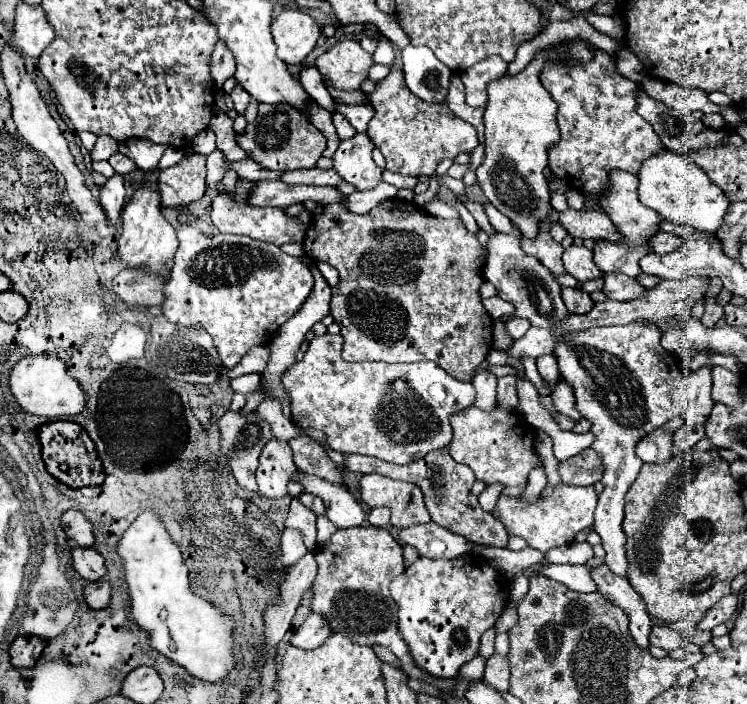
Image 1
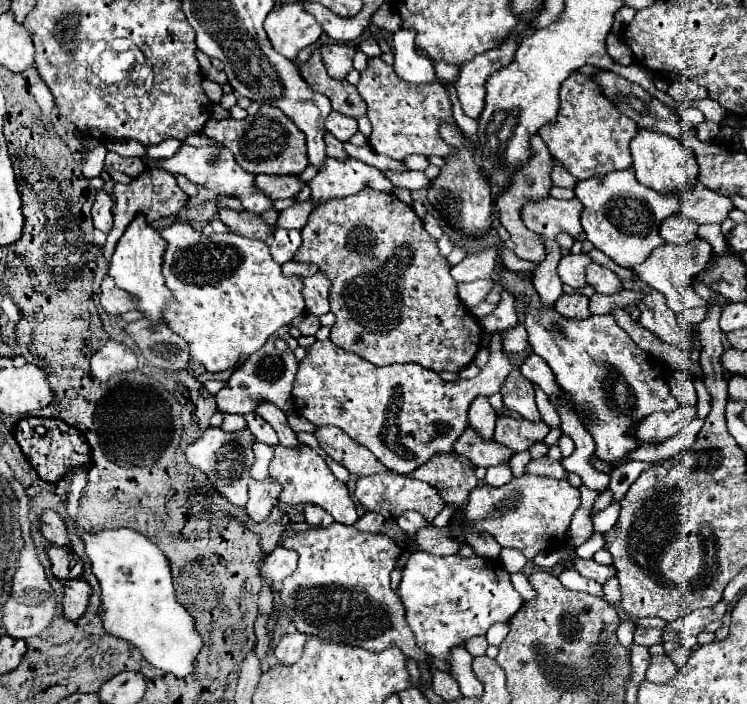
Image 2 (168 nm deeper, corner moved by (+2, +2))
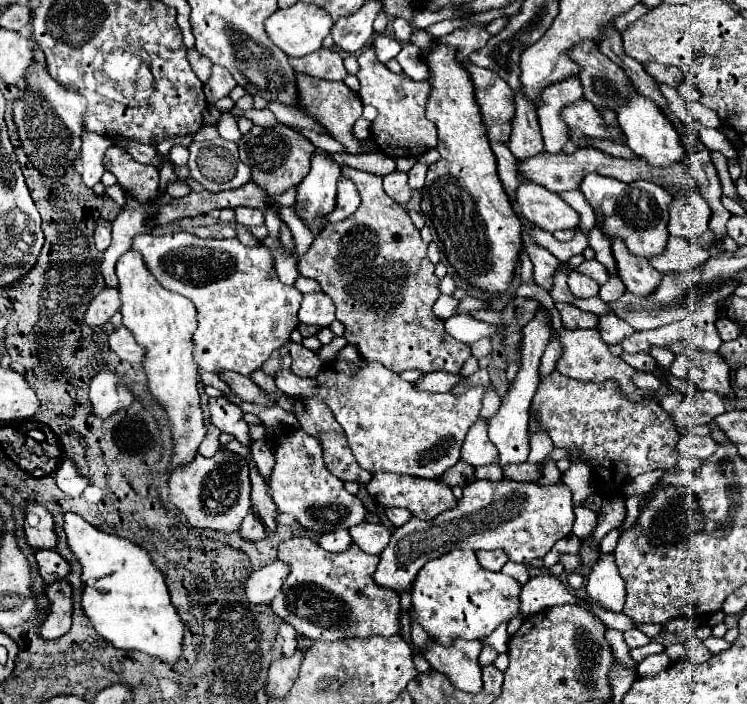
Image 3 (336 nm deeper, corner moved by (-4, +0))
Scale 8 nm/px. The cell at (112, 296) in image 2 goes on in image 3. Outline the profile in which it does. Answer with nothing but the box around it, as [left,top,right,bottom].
[84,288,120,328]

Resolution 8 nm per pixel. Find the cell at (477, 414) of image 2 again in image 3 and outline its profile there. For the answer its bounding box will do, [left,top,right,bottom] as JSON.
[460,418,498,468]

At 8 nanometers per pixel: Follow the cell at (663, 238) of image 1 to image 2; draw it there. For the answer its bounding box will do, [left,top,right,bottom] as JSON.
[658,212,698,244]

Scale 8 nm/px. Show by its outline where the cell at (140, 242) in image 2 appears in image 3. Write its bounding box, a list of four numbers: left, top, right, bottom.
[116,250,206,474]

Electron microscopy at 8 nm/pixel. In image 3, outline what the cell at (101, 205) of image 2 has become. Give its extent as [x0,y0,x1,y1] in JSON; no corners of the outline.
[94,226,112,252]

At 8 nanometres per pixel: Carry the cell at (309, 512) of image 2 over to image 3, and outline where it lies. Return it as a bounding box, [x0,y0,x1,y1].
[320,532,352,552]

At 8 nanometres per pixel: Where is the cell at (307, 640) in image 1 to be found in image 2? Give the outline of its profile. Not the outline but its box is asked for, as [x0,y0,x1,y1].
[274,630,308,664]

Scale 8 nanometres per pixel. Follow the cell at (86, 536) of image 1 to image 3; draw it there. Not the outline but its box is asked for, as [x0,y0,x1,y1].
[24,504,56,550]

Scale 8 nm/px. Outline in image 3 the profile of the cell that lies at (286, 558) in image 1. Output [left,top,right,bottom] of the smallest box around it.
[244,560,288,604]

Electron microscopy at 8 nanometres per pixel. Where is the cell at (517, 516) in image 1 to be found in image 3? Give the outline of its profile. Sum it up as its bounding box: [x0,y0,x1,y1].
[374,480,574,594]

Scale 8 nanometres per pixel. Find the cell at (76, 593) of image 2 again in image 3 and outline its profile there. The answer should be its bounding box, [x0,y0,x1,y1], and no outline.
[38,580,72,640]

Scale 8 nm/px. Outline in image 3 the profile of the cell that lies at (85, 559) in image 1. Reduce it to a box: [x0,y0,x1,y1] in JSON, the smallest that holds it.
[34,550,70,584]

